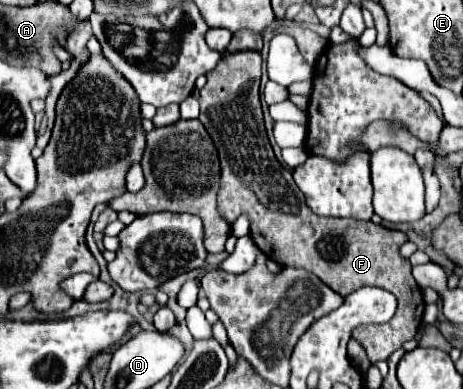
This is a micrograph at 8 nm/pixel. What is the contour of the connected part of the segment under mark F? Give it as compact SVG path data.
M258 51L224 55L214 71L206 73L208 83L200 91L200 121L216 145L222 165L222 187L218 193L220 213L228 223L234 223L240 213L246 213L250 219L250 237L268 259L284 267L302 267L340 295L348 295L348 291L364 285L374 285L396 295L398 309L390 323L358 329L352 335L364 345L372 363L384 361L404 341L414 339L424 313L422 291L412 277L410 261L400 255L400 247L408 237L402 231L392 231L372 221L360 223L356 219L320 217L306 207L292 173L278 163L266 137L258 97L260 61Z

